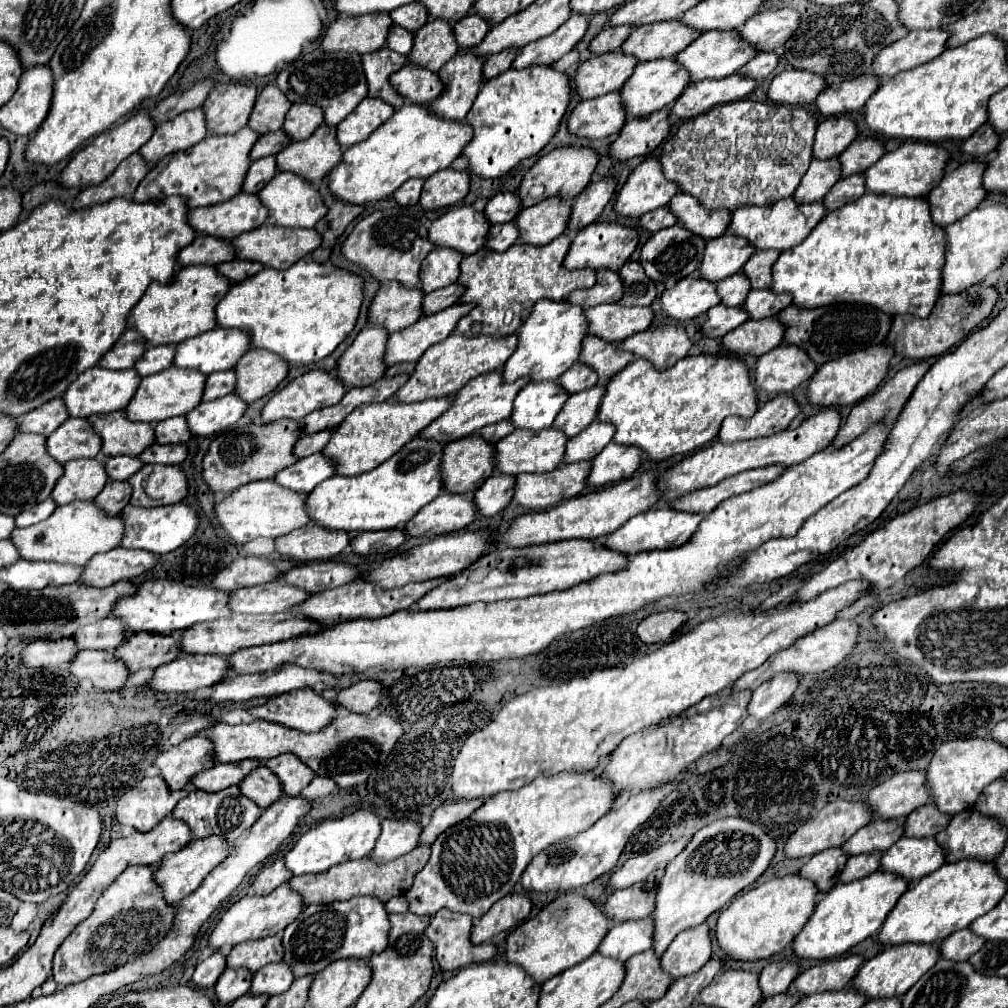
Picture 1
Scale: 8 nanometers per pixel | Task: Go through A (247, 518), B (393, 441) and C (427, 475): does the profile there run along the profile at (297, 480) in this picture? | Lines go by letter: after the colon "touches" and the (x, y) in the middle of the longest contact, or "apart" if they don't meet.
A: touches (288, 488)
B: touches (329, 460)
C: touches (319, 483)

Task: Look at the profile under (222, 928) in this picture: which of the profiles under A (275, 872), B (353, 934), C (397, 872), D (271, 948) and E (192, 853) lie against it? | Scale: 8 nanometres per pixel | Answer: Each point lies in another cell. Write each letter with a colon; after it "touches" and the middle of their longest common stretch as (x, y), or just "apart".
A: touches (270, 892)
B: touches (290, 922)
C: touches (296, 893)
D: touches (255, 939)
E: apart

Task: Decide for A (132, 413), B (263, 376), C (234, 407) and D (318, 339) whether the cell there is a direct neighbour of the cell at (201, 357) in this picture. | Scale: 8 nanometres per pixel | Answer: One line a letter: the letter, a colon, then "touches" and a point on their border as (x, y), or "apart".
A: touches (190, 369)
B: touches (240, 357)
C: apart
D: touches (239, 330)

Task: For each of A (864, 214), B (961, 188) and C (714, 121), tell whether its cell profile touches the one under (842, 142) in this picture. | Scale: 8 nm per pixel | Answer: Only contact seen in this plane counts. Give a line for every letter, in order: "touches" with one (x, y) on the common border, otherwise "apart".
A: apart
B: apart
C: touches (814, 140)

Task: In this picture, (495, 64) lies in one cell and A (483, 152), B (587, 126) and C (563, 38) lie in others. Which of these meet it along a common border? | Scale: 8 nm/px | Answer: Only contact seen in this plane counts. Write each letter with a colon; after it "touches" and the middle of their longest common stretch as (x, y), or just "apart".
A: touches (497, 75)
B: apart
C: touches (514, 58)

